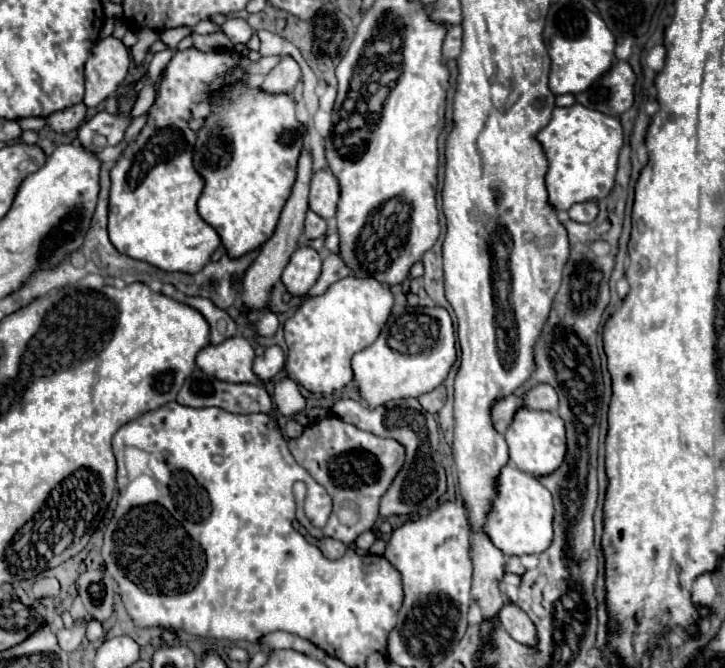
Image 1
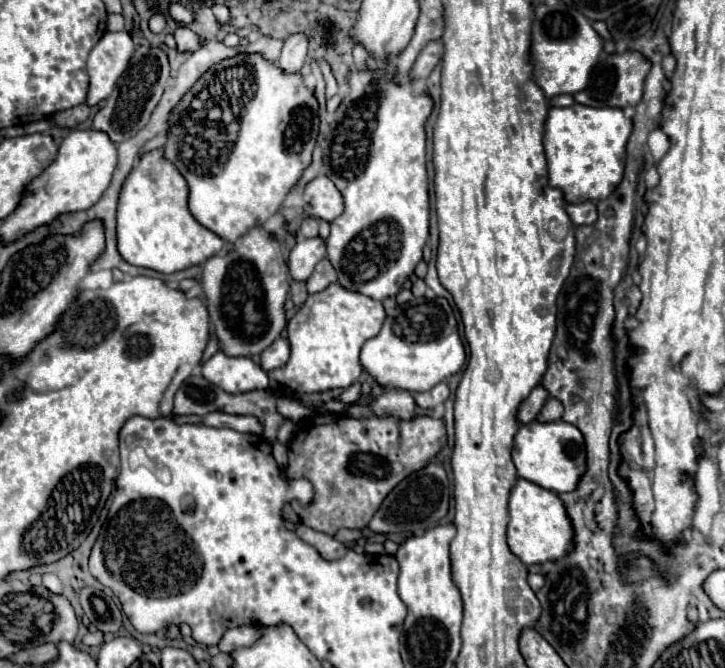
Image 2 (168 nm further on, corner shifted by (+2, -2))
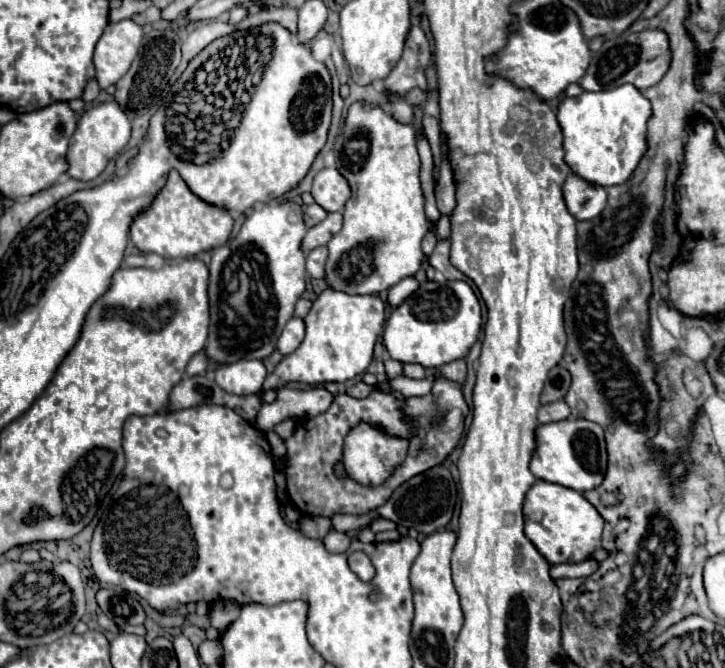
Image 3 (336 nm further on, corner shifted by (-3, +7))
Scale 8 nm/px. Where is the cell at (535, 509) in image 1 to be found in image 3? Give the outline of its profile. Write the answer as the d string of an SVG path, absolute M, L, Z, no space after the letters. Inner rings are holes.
M536 480L532 488L526 492L522 514L526 538L550 564L572 562L576 560L576 554L578 562L582 562L600 546L602 518L596 512L596 508L580 492L572 488Z

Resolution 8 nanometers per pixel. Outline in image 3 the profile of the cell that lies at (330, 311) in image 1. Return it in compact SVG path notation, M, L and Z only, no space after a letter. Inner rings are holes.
M326 288L314 300L310 312L304 318L306 338L304 342L288 356L284 356L272 374L264 382L264 390L278 390L288 382L306 382L306 384L324 384L324 382L346 382L358 374L364 374L370 366L374 344L378 342L384 326L384 302L378 294L352 296Z

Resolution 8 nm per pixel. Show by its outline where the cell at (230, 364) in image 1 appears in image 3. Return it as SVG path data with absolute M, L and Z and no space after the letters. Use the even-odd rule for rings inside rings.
M238 360L232 364L218 364L214 376L226 392L246 396L262 388L266 380L266 366L260 360Z

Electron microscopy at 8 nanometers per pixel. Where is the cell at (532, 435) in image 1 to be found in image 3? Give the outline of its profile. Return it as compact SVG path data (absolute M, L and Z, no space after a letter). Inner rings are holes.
M566 418L560 422L540 424L536 428L536 450L530 460L530 470L538 480L568 486L578 492L600 486L600 480L606 472L604 430L584 418Z

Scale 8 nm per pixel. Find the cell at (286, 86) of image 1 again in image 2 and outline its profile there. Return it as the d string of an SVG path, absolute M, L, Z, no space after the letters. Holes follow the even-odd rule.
M295 33L285 39L281 57L277 65L287 71L287 73L297 73L301 71L305 59L307 59L307 47L309 47L309 37L305 33Z

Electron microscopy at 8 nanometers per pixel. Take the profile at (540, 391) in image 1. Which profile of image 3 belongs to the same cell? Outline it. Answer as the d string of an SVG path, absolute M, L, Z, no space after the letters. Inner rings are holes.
M556 400L550 404L540 406L538 410L538 422L546 424L546 422L558 422L558 420L566 420L570 418L570 408L564 400Z

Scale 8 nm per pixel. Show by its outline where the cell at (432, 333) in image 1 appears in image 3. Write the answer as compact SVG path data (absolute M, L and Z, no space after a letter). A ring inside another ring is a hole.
M422 282L420 288L392 310L384 326L384 348L392 360L400 364L420 364L424 368L440 368L460 360L478 340L482 328L480 302L466 282Z

